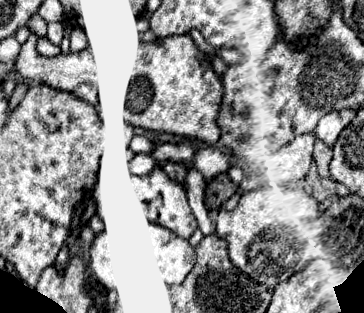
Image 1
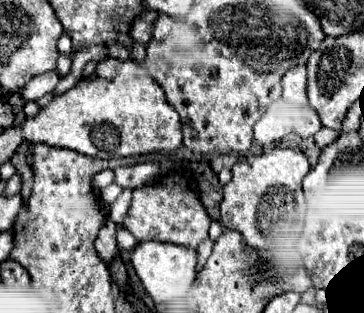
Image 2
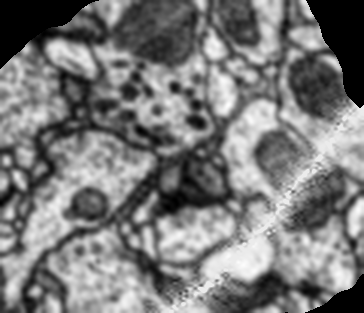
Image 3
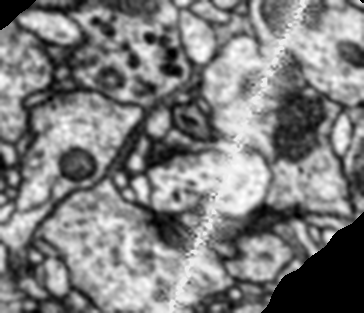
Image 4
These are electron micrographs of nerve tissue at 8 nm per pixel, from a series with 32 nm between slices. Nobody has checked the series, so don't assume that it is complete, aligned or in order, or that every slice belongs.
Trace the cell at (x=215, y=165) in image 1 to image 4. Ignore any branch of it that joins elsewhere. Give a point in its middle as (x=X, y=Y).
(x=159, y=121)

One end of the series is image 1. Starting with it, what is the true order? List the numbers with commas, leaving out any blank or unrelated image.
1, 4, 3, 2

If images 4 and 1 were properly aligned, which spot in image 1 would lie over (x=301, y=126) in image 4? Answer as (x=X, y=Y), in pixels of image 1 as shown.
(x=230, y=296)

